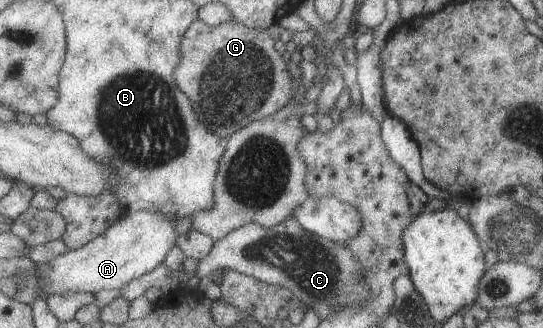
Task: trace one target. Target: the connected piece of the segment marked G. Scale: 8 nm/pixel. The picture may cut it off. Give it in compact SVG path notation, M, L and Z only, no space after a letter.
M200 18L192 24L182 40L181 66L177 68L177 84L193 100L193 108L203 124L214 133L231 138L249 123L265 119L281 110L293 99L293 76L285 66L286 55L279 54L268 30L250 29L237 21L213 26Z

